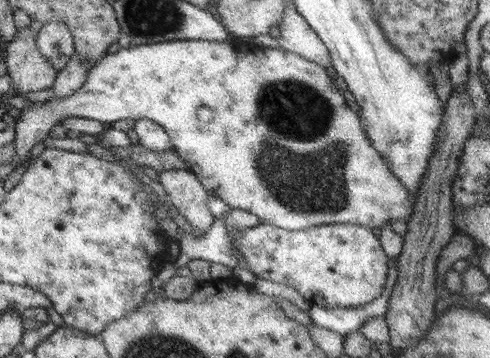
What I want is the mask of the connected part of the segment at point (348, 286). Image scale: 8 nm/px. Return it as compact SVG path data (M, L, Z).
M258 223L234 233L233 246L256 277L295 288L312 305L357 309L376 300L387 281L388 257L380 239L371 228L359 224L325 224L287 231Z

